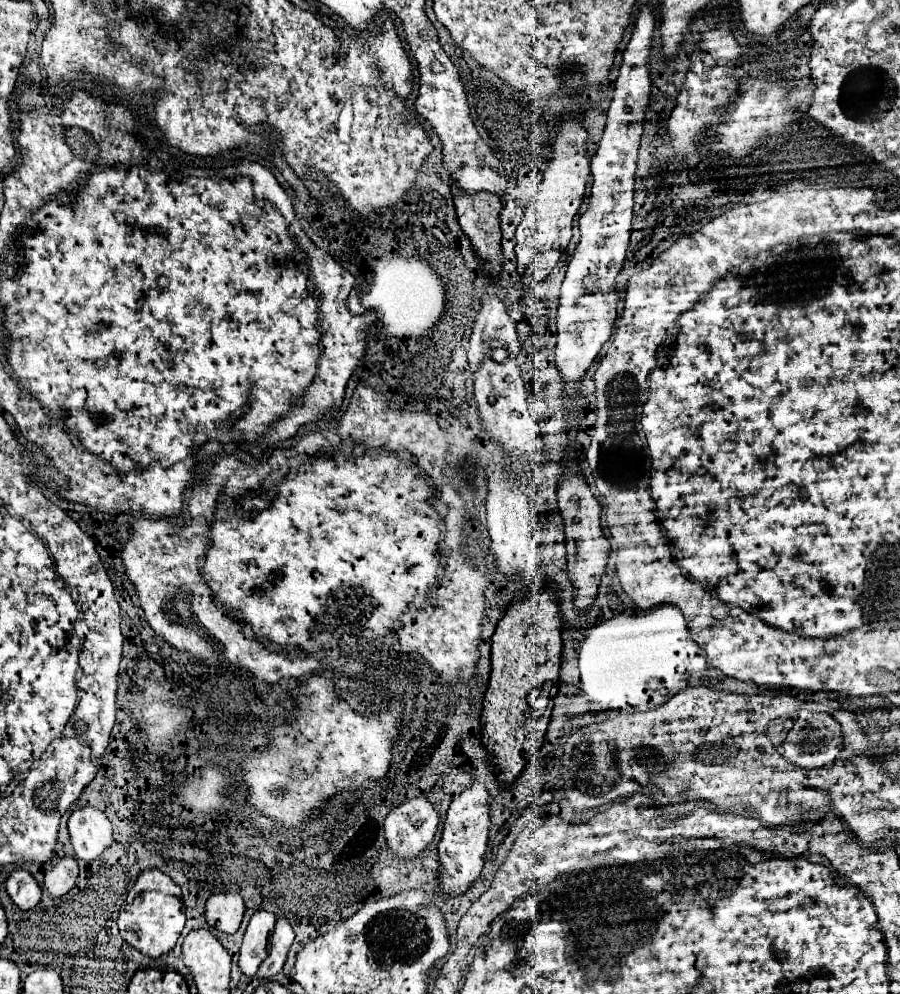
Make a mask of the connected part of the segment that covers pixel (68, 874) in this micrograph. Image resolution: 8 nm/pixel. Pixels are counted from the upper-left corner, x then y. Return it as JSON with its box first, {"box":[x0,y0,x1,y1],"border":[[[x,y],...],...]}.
{"box":[44,858,78,896],"border":[[[62,858],[56,866],[44,872],[44,888],[50,896],[66,896],[74,888],[78,864],[74,858]]]}

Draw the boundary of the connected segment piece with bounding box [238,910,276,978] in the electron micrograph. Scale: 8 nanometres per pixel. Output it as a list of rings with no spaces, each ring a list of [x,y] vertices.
[[[258,910],[246,928],[242,946],[240,946],[240,956],[238,956],[238,968],[244,976],[252,978],[266,958],[268,952],[268,938],[274,930],[276,916],[266,910]]]

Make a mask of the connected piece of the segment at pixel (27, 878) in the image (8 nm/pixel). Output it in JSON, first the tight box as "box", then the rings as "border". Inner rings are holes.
{"box":[6,870,42,910],"border":[[[16,870],[6,882],[6,890],[20,910],[30,910],[40,902],[42,890],[26,870]]]}

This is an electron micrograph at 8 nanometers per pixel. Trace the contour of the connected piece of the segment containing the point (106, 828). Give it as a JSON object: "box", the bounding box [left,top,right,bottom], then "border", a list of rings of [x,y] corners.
{"box":[68,808,112,860],"border":[[[80,808],[68,820],[70,842],[78,858],[94,860],[112,844],[112,826],[98,808]]]}

